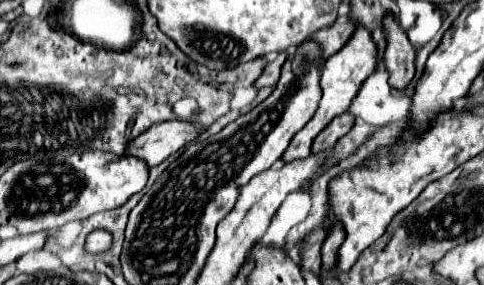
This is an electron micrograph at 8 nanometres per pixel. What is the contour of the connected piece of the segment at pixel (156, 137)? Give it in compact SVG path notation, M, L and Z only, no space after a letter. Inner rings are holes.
M190 121L158 123L158 125L152 125L148 131L144 131L144 135L136 137L136 141L128 145L126 155L140 155L150 167L156 167L172 153L186 147L194 139L198 139L198 135L204 129L206 127L198 129Z

